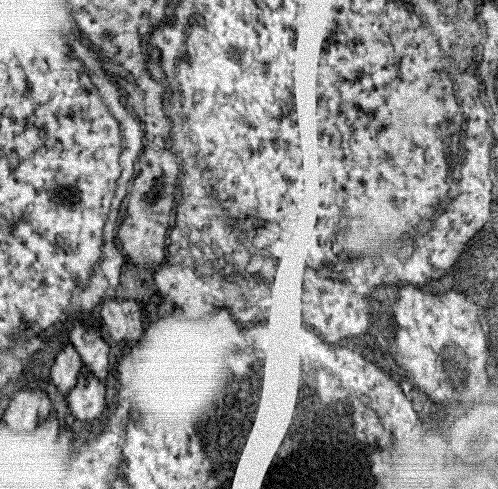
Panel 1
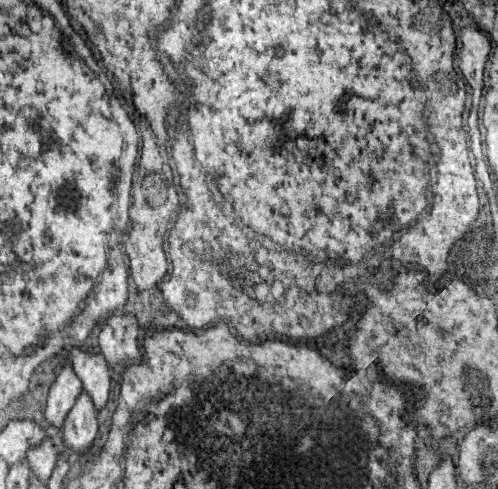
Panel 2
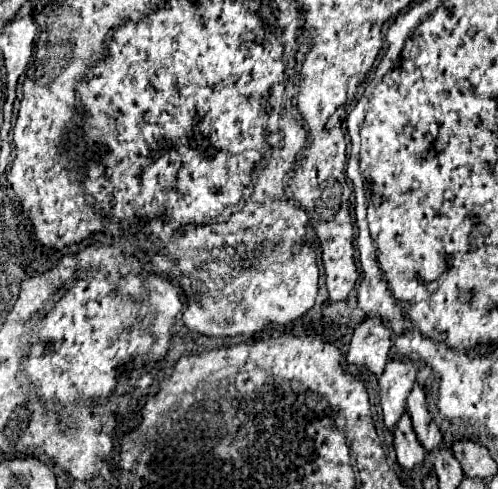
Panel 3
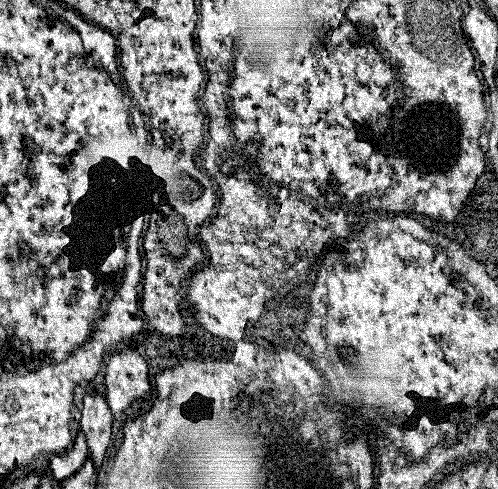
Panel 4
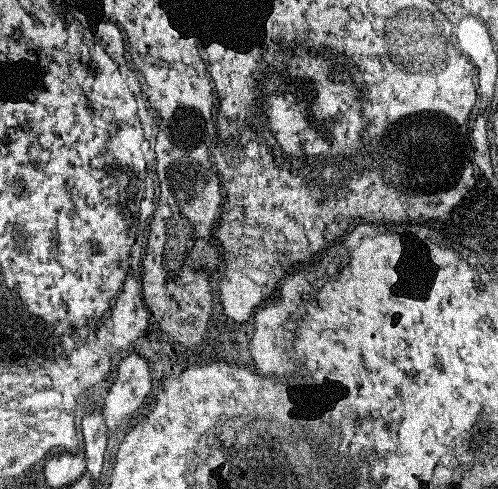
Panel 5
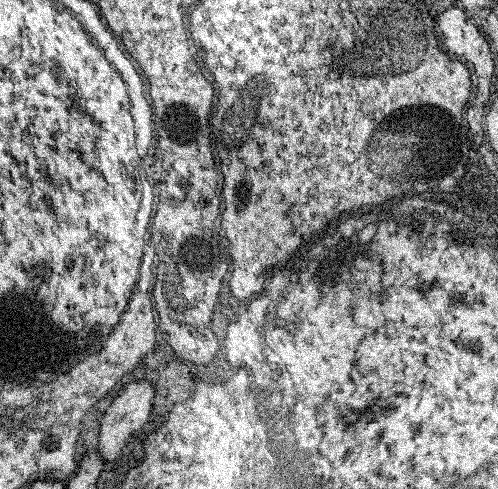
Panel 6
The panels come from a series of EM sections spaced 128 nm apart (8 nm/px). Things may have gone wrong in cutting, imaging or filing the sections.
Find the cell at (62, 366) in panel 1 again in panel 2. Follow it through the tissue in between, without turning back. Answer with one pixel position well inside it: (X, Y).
(64, 394)

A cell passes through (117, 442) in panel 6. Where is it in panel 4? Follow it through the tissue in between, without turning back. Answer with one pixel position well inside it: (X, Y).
(128, 381)

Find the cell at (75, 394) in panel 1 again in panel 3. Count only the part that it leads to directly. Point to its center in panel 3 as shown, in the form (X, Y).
(410, 455)

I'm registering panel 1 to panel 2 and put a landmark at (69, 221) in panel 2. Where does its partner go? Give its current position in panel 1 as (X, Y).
(67, 221)

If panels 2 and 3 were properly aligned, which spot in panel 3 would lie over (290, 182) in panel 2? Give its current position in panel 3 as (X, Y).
(197, 174)

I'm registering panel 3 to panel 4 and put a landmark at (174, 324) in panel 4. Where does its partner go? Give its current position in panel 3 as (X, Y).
(320, 312)

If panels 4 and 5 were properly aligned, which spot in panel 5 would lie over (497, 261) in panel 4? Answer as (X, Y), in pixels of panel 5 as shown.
(494, 273)

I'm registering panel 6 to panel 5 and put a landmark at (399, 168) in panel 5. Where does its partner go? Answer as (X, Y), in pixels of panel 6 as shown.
(399, 155)

